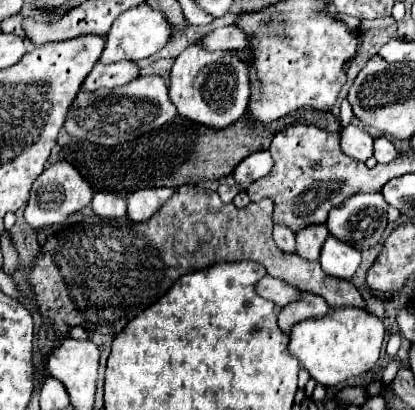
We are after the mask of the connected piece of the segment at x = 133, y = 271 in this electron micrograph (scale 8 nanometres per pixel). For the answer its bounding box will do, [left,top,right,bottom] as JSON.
[28,185,364,385]

